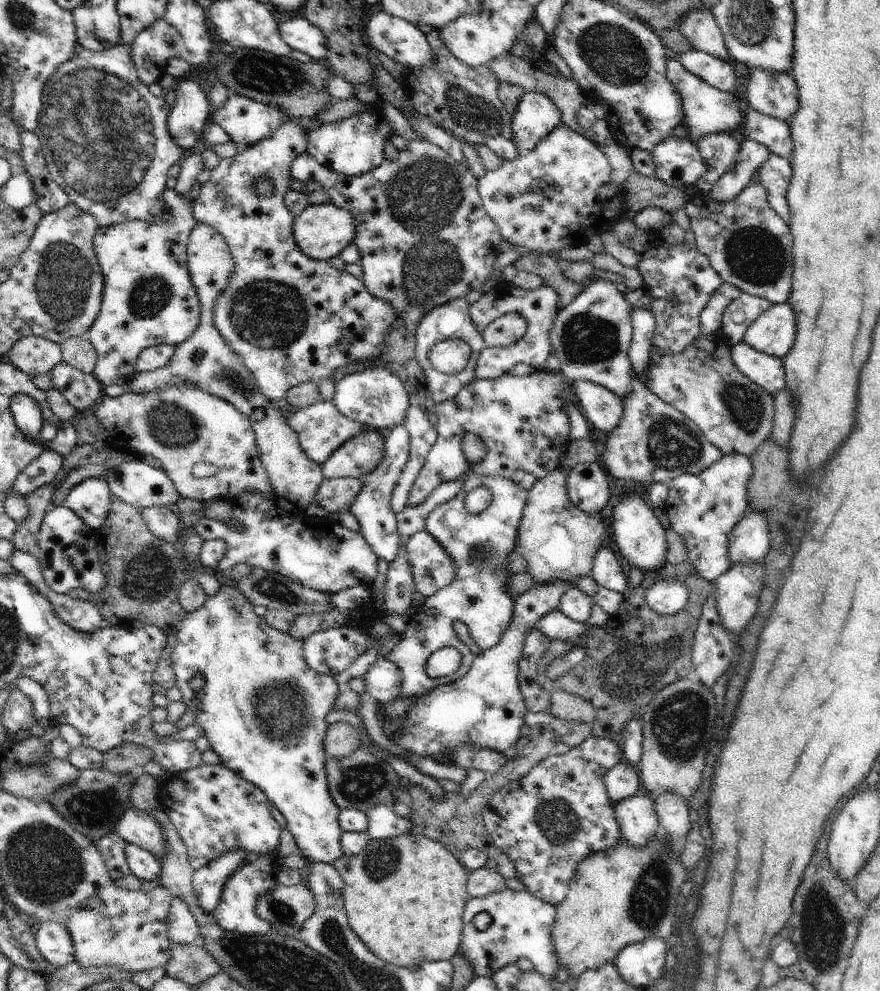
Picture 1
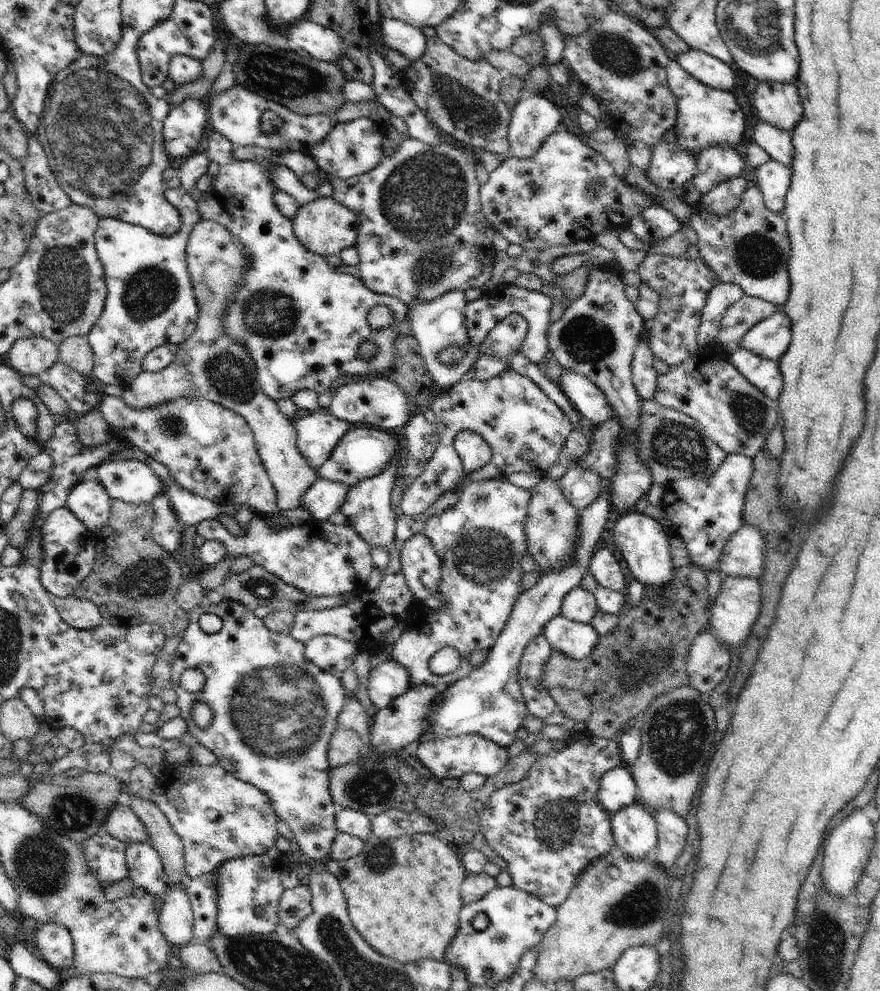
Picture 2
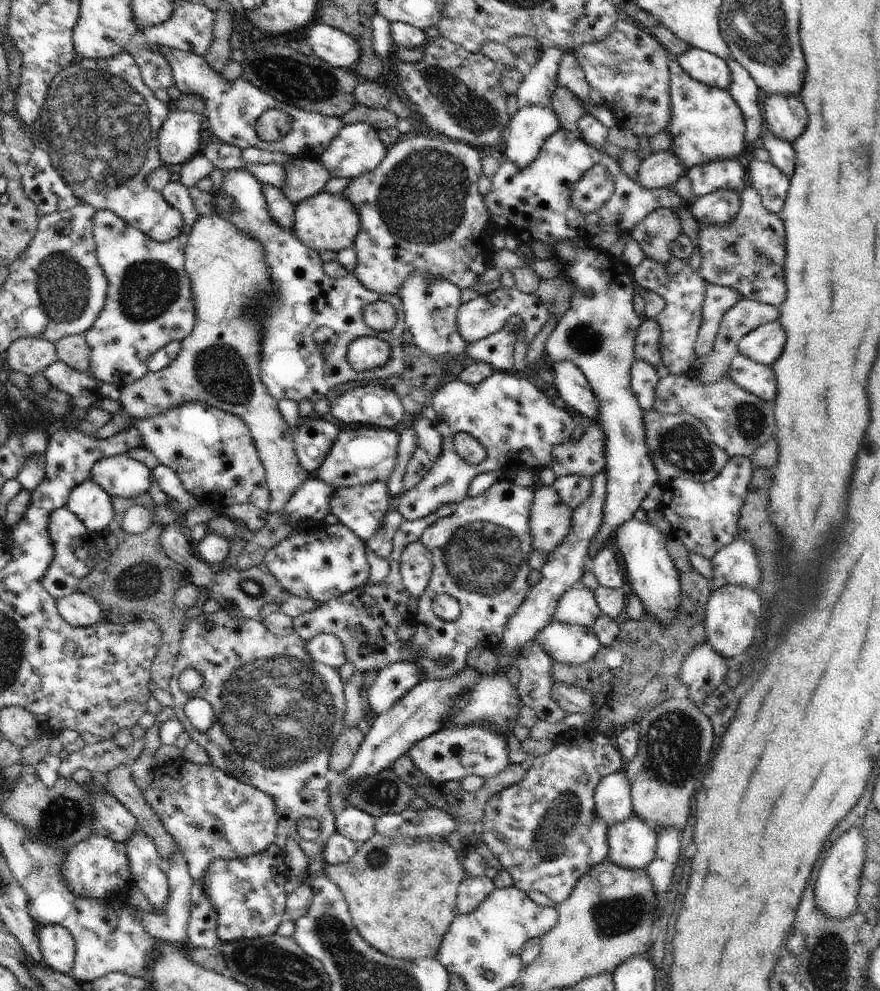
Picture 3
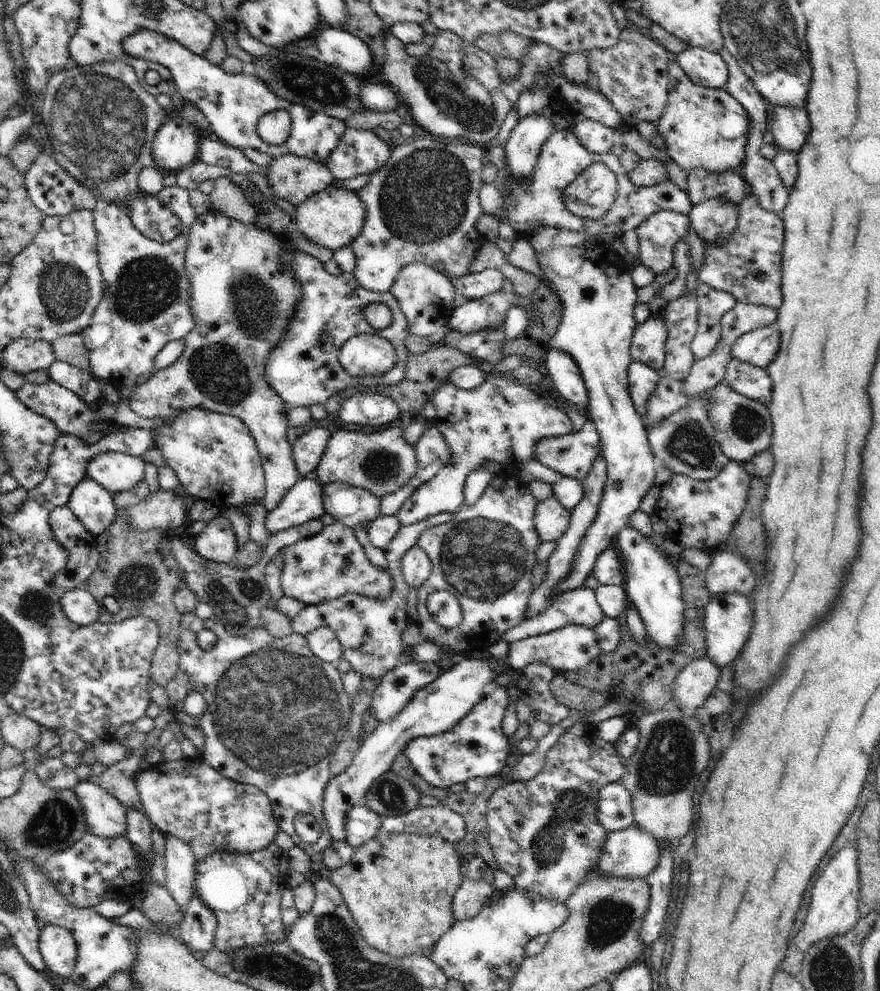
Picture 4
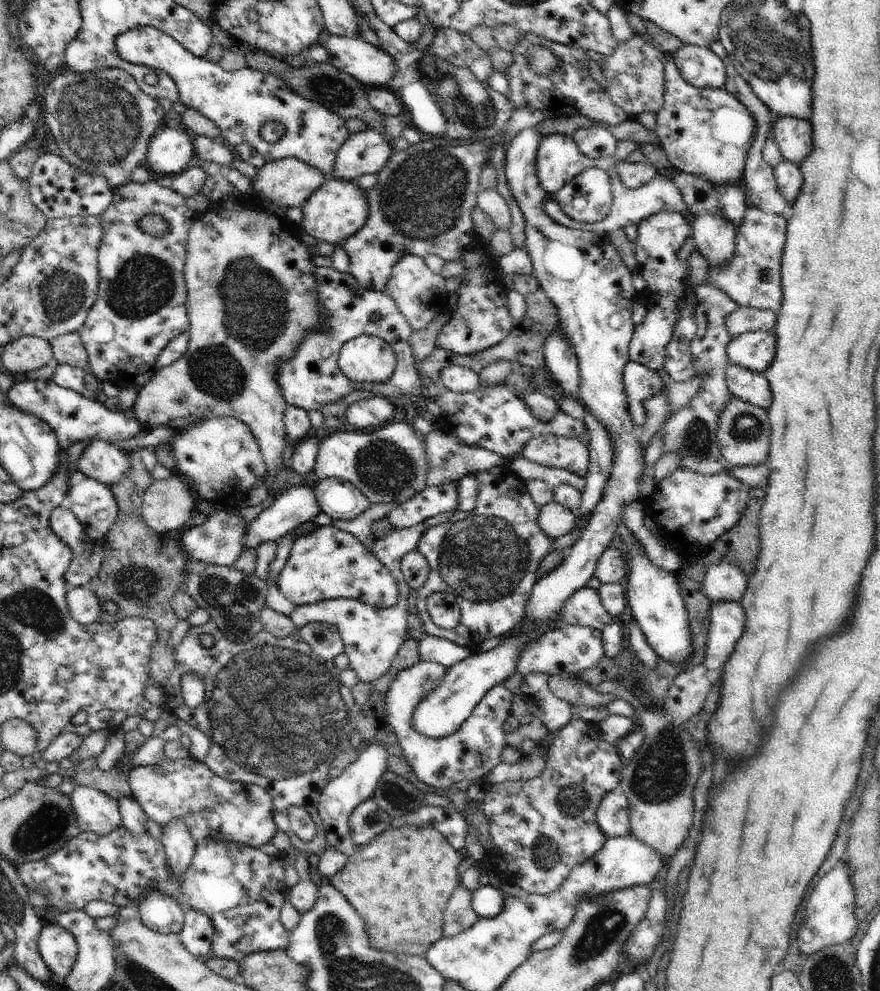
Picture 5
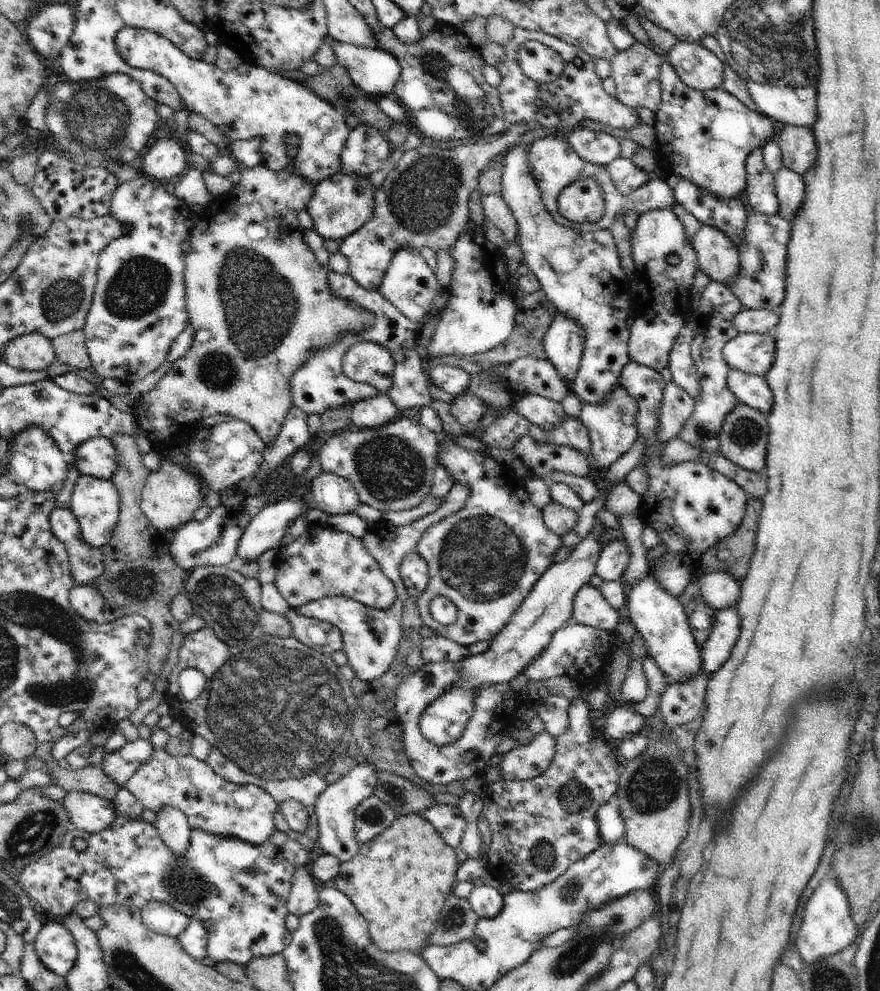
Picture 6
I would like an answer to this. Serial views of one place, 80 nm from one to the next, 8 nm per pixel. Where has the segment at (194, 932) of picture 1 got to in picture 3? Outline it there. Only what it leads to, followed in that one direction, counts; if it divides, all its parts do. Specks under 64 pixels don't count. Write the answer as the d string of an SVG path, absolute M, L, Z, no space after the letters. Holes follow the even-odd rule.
M180 849L169 858L169 862L165 865L164 869L169 885L169 904L166 913L162 915L142 913L139 920L144 931L147 931L147 934L152 936L156 941L185 946L191 908L190 892L195 881L189 874L185 855Z

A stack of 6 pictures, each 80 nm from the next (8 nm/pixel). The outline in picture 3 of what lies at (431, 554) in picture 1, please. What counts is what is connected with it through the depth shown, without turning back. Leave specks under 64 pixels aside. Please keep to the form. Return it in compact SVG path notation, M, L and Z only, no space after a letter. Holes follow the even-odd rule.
M416 540L409 545L401 555L401 578L405 588L411 595L419 598L419 595L430 583L433 561L429 551Z

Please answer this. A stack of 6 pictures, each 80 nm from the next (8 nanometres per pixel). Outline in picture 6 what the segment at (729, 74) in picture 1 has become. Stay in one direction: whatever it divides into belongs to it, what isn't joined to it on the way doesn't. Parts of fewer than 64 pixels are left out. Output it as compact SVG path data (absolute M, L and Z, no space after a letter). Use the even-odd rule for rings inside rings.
M678 41L665 57L680 80L694 90L704 92L715 89L724 80L724 64L700 43Z

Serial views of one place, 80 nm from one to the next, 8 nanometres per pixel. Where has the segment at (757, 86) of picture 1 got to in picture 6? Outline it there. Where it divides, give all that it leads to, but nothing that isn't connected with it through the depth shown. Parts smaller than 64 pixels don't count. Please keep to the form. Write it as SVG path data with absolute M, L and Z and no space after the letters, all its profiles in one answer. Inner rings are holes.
M784 125L777 128L775 139L783 154L783 166L804 176L816 162L816 144L812 132L808 128Z

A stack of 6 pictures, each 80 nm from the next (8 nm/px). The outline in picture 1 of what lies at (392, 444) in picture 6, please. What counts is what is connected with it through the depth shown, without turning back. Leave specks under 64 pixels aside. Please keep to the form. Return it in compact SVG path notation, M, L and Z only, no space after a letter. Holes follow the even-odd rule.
M363 429L352 439L346 440L321 465L324 479L356 479L370 475L384 458L384 435L375 429Z

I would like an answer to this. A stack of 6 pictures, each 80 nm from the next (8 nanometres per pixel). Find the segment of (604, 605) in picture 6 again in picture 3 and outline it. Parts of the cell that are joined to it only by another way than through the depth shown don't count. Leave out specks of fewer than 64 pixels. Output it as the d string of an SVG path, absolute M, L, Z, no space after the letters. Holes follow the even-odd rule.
M577 585L564 592L551 620L554 623L569 623L591 628L601 614L593 592L582 585Z

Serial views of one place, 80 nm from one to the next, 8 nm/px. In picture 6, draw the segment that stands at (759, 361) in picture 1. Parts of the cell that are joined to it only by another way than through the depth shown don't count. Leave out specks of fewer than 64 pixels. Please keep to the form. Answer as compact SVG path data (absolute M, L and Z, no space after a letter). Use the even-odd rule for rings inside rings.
M730 369L727 376L728 388L740 403L760 412L770 412L774 396L764 378Z

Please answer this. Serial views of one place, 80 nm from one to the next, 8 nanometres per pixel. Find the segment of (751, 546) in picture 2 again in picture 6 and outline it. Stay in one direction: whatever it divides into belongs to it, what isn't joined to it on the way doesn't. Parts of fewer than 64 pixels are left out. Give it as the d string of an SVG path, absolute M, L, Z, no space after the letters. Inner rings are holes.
M711 572L699 580L703 601L715 611L736 606L740 598L740 584L724 572Z

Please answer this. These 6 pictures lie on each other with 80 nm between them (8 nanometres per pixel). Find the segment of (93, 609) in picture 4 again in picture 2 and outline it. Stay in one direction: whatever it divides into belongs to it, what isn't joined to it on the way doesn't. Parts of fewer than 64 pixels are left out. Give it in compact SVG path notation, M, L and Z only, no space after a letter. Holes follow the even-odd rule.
M73 595L56 597L53 604L62 620L74 629L92 630L105 624L98 606L88 599L76 598Z

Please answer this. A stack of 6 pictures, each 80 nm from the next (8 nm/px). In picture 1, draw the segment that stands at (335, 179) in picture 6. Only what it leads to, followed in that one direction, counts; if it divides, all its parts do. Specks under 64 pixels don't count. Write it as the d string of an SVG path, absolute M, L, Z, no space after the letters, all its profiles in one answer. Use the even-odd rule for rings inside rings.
M331 202L308 206L295 217L293 223L293 238L296 246L304 252L304 256L312 260L327 262L339 256L346 246L354 241L354 236L356 236L356 220L352 218L352 214Z

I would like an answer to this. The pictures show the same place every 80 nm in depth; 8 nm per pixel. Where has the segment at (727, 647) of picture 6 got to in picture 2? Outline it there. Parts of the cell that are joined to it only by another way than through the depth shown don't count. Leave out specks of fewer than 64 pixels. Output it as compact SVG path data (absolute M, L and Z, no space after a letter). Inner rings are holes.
M728 576L723 578L720 594L714 604L709 606L707 627L724 644L732 648L734 644L744 644L760 612L760 584L754 578L746 576Z

